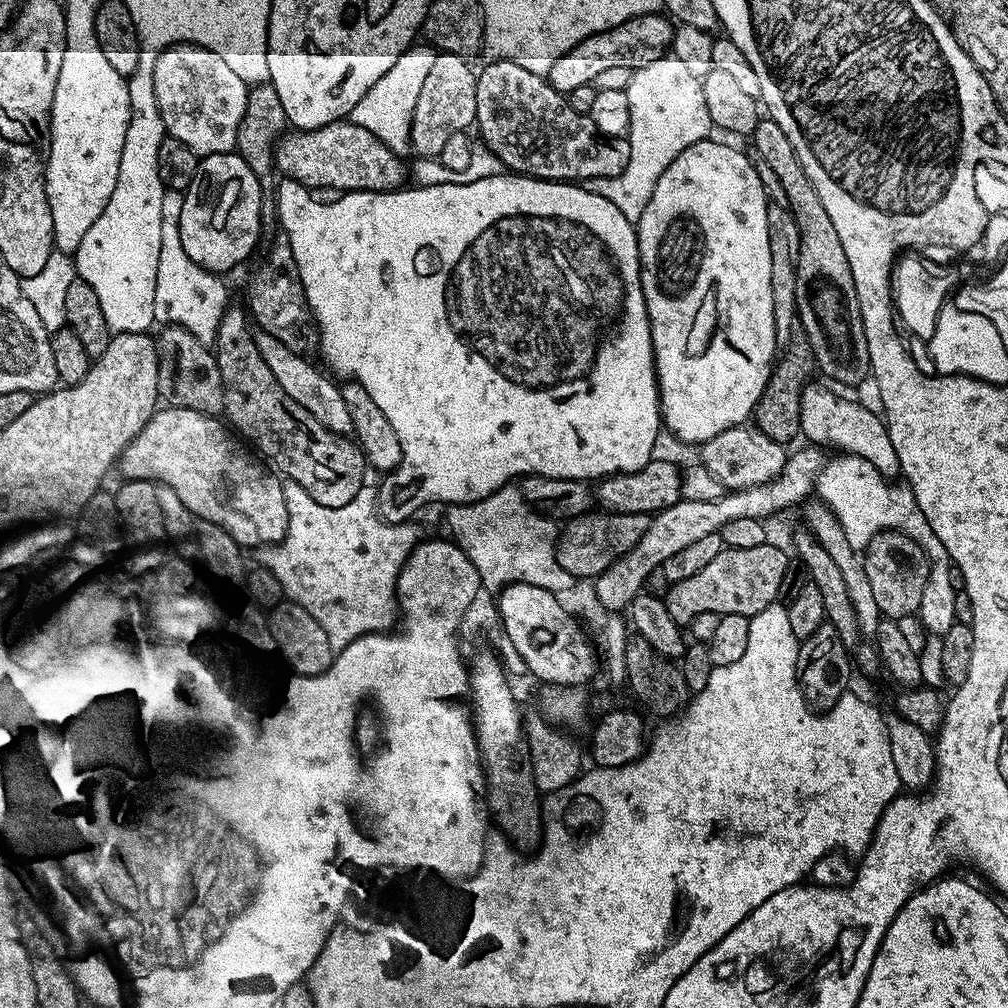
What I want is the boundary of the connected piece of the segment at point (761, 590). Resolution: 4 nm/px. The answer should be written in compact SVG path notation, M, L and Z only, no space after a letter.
M769 542L746 550L723 548L718 558L712 559L710 566L698 570L698 574L693 574L691 578L682 578L682 582L671 585L663 597L670 618L681 626L691 625L698 614L706 611L720 616L742 614L751 618L766 610L766 606L777 603L784 587L790 557L782 549L775 548L774 544Z

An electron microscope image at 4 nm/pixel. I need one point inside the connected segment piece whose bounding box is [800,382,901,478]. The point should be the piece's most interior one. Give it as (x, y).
(827, 419)

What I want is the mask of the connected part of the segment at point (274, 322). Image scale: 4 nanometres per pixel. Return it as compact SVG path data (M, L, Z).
M283 230L277 231L277 236L273 238L264 261L252 272L252 281L248 284L246 306L254 317L255 323L257 325L260 323L259 327L263 331L271 333L272 336L283 341L284 344L289 344L292 348L299 349L300 340L308 336L308 328L310 332L308 299L298 274L298 262L294 262L288 236Z

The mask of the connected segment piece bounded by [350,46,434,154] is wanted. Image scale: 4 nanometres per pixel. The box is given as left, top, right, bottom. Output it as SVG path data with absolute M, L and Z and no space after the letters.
M413 46L405 50L402 58L398 58L398 62L394 62L394 66L390 66L390 70L386 70L386 74L382 74L382 78L378 78L378 82L374 82L366 94L362 94L362 102L354 106L350 117L353 124L370 130L374 138L390 146L397 154L409 151L410 144L406 137L412 123L412 111L418 102L418 93L422 91L422 82L426 82L426 74L430 74L432 65L433 49L420 47Z

